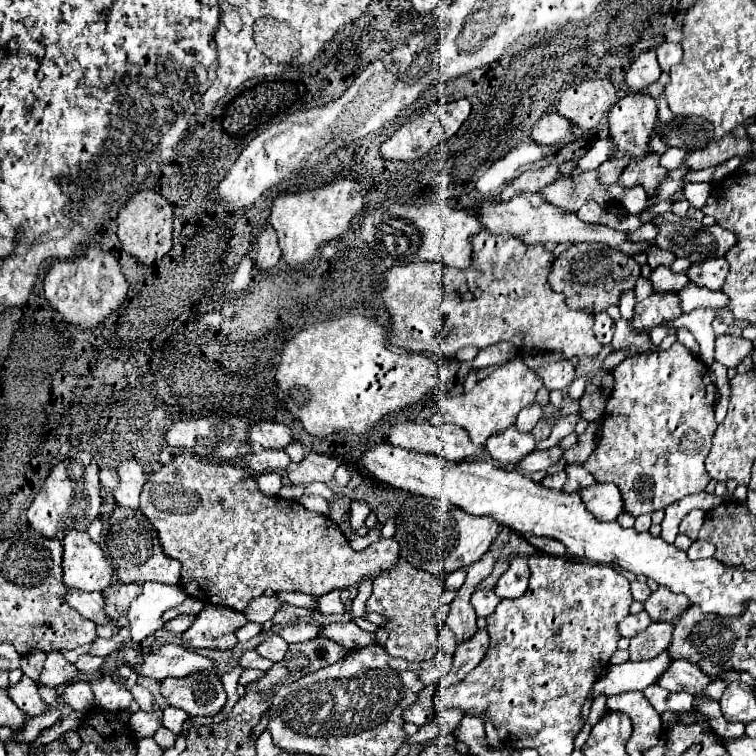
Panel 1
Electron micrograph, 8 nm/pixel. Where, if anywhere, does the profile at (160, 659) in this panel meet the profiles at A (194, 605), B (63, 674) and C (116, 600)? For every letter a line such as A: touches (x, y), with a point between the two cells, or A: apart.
A: apart
B: apart
C: apart

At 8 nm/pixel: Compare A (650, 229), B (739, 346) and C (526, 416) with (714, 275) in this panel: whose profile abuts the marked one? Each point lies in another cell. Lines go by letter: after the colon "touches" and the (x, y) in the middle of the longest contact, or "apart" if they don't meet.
A: apart
B: apart
C: apart

